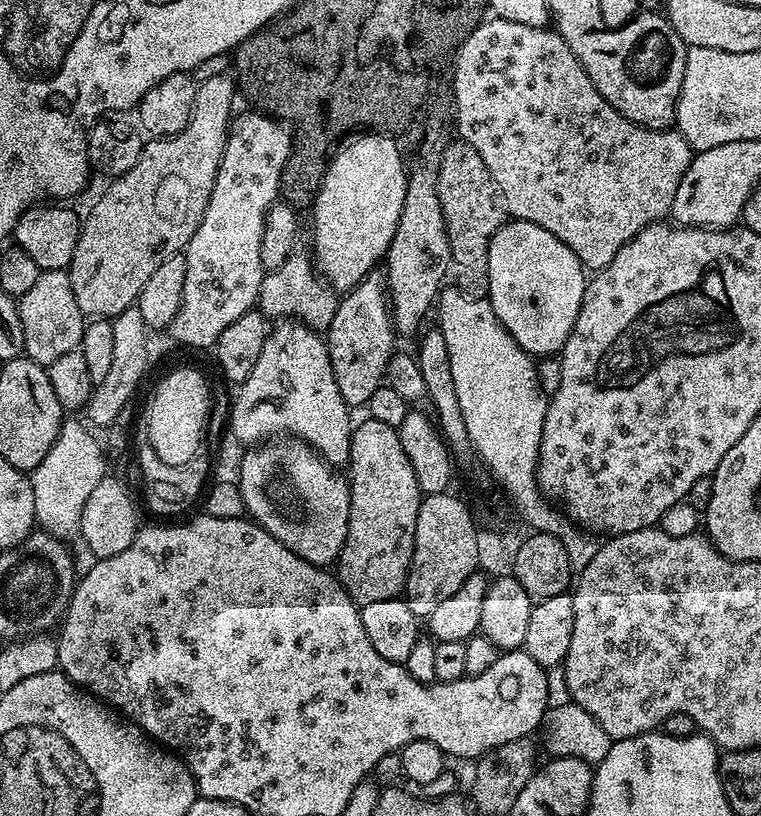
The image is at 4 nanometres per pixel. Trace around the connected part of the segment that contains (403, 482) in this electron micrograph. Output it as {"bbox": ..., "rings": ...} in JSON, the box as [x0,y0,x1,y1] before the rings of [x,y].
{"bbox":[338,418,422,606],"rings":[[[364,418],[361,424],[359,421],[352,430],[346,476],[351,487],[350,522],[338,561],[339,582],[357,606],[397,599],[404,591],[404,583],[408,581],[414,554],[414,530],[418,526],[418,510],[422,499],[414,466],[410,466],[410,458],[406,458],[406,450],[402,450],[399,431],[386,426],[386,422],[371,418]]]}

